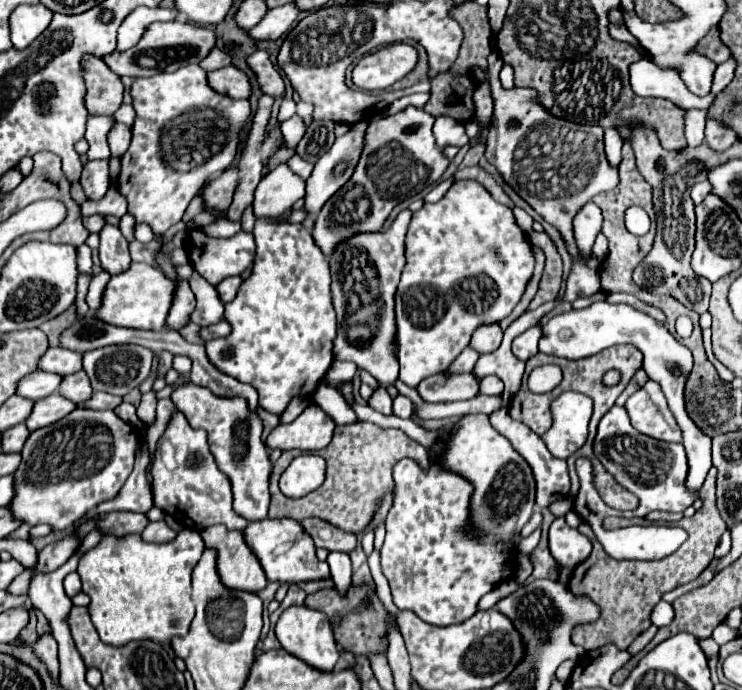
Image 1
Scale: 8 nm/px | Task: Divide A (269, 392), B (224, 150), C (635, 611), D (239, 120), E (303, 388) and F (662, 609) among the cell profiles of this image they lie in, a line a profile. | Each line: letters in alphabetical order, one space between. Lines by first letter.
A E
B D
C
F

